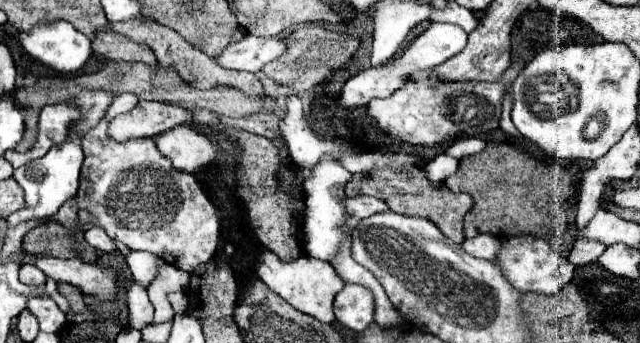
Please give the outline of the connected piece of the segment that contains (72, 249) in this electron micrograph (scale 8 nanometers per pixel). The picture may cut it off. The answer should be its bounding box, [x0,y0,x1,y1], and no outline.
[24,221,98,263]

